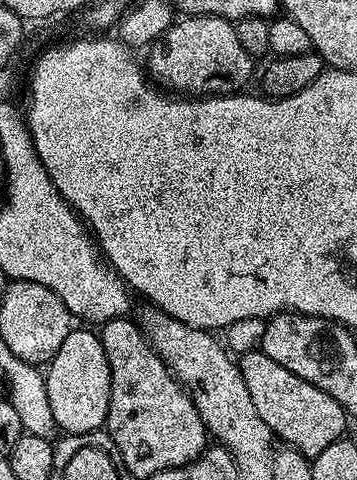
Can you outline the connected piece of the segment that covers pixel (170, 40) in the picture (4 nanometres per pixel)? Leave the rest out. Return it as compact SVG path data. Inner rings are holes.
M184 16L151 45L147 67L165 89L192 98L239 93L252 76L254 57L242 50L236 25L224 16Z

